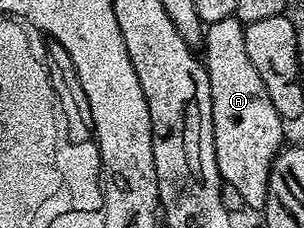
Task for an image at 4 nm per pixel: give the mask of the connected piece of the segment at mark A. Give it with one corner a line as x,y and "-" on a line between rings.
235,16
207,23
202,61
210,80
218,172
223,185
238,188
249,211
260,212
266,204
272,161
280,153
285,141
285,119
281,118
278,108
274,108
274,103
270,101
270,92
266,92
266,84
262,84
262,76
258,76
258,68
250,64
244,28
245,23

